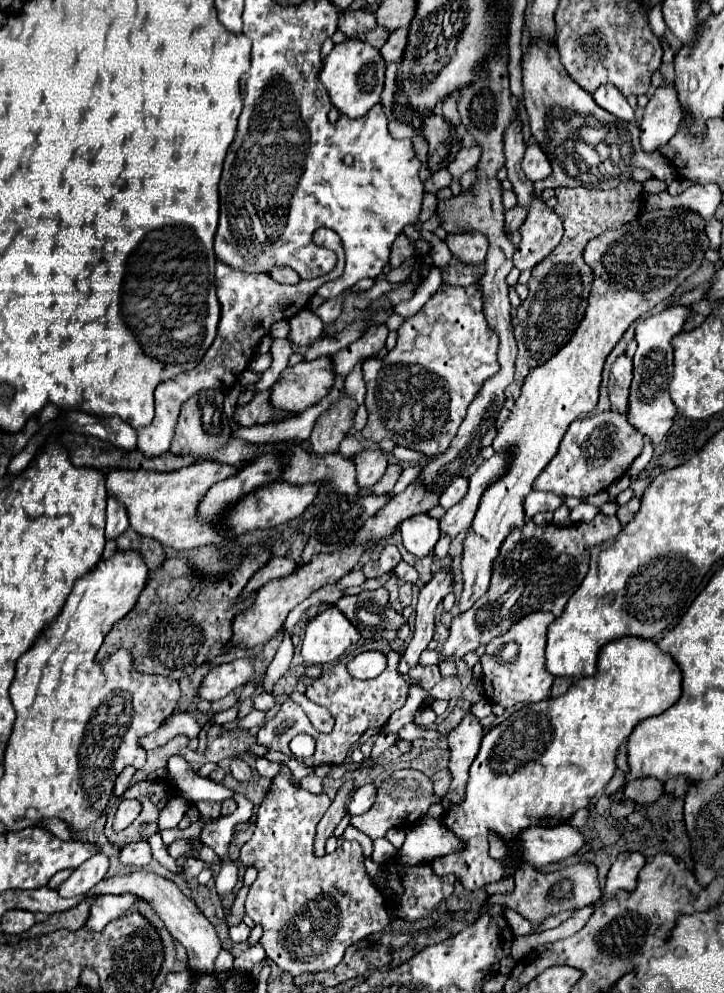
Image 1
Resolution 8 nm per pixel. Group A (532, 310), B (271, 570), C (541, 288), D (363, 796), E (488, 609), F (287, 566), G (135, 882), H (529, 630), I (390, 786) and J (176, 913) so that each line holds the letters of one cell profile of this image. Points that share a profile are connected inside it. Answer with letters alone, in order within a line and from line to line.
A C
B F
D
E
G J
H
I

